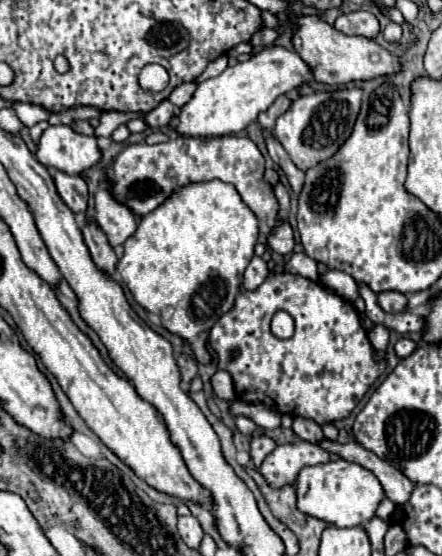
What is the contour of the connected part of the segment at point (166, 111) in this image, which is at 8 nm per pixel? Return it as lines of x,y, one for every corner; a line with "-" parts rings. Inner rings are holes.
164,100
158,108
150,110
144,120
148,122
150,130
160,130
160,128
168,126
174,120
174,116
176,116
176,108
168,100

